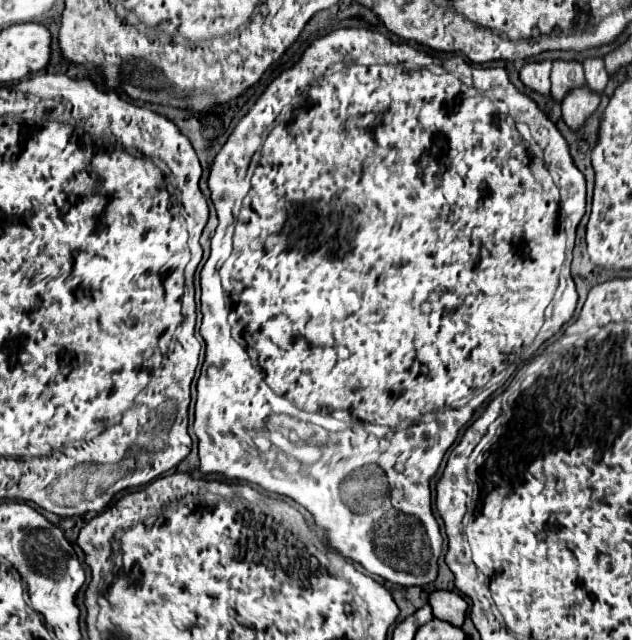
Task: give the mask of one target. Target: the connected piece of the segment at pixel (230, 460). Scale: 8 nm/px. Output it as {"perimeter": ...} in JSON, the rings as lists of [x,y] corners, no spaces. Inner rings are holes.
{"perimeter":[[[365,27],[334,30],[331,34],[319,38],[319,40],[315,40],[315,42],[307,48],[307,52],[303,54],[303,58],[297,62],[297,66],[285,70],[279,78],[275,78],[275,80],[267,86],[267,90],[263,92],[263,96],[261,96],[261,98],[257,100],[257,104],[249,110],[249,114],[237,124],[237,128],[233,130],[233,134],[229,136],[229,140],[227,140],[225,146],[221,148],[219,156],[217,156],[215,162],[213,162],[211,176],[209,176],[209,190],[211,190],[211,200],[213,200],[213,204],[215,204],[215,208],[217,208],[219,226],[217,226],[215,236],[211,238],[211,256],[209,256],[209,260],[205,262],[203,270],[201,270],[201,290],[203,290],[203,294],[201,294],[202,322],[199,333],[205,342],[205,359],[201,368],[201,376],[199,376],[199,380],[197,380],[197,404],[195,404],[195,434],[197,434],[197,438],[199,438],[201,472],[205,472],[205,474],[223,474],[225,478],[233,478],[233,480],[243,480],[243,482],[249,482],[249,484],[257,484],[257,486],[261,486],[261,488],[265,488],[265,490],[269,490],[269,492],[277,492],[277,494],[285,494],[285,496],[293,498],[295,502],[299,502],[301,506],[305,506],[305,508],[315,516],[317,526],[321,526],[321,528],[327,530],[327,538],[329,538],[327,544],[329,544],[331,548],[335,548],[337,552],[341,552],[345,558],[351,558],[351,560],[359,562],[367,572],[377,574],[377,576],[381,576],[383,580],[389,580],[389,582],[401,584],[401,586],[423,586],[423,584],[431,584],[431,582],[437,578],[437,560],[439,560],[439,554],[441,554],[443,536],[441,536],[441,532],[439,532],[439,524],[437,524],[437,520],[435,520],[435,516],[433,516],[433,512],[431,512],[429,480],[431,480],[431,476],[437,472],[437,468],[439,468],[439,464],[441,464],[441,458],[443,458],[443,454],[447,452],[447,448],[455,442],[455,438],[457,438],[461,426],[465,426],[473,417],[473,412],[475,412],[477,408],[480,408],[495,392],[494,389],[489,388],[489,380],[491,380],[495,374],[503,372],[503,370],[519,356],[521,346],[527,344],[527,342],[531,342],[531,340],[535,338],[535,334],[539,332],[537,338],[527,346],[527,358],[531,356],[531,352],[535,354],[535,348],[539,348],[547,338],[551,338],[553,334],[557,334],[557,332],[561,330],[561,326],[567,324],[567,322],[571,320],[573,312],[575,312],[575,306],[577,306],[577,298],[579,298],[579,296],[577,296],[577,290],[575,290],[575,282],[573,282],[571,274],[569,274],[569,262],[571,262],[571,252],[573,252],[573,244],[575,244],[577,224],[579,224],[579,220],[581,220],[583,214],[585,214],[585,178],[583,178],[583,174],[577,170],[577,166],[573,164],[573,158],[571,158],[571,154],[569,154],[567,142],[563,140],[561,132],[553,126],[553,122],[537,108],[537,104],[535,104],[531,98],[527,98],[527,96],[523,96],[523,94],[517,92],[517,88],[509,82],[509,78],[507,78],[507,74],[505,74],[503,68],[481,68],[481,66],[474,66],[463,59],[459,54],[443,57],[435,54],[435,58],[433,58],[433,62],[435,62],[435,74],[433,74],[433,72],[429,72],[429,70],[421,64],[421,58],[431,60],[431,56],[427,56],[425,52],[419,52],[417,47],[411,46],[409,43],[402,43],[400,45],[393,44],[393,42],[389,42],[389,38],[385,38],[383,34],[379,34],[379,32],[375,32],[375,30],[367,30]],[[390,63],[396,65],[399,63],[404,65],[412,63],[412,70],[403,70],[403,66],[391,66]],[[463,78],[475,82],[475,86],[467,86],[467,82],[465,82]],[[491,100],[493,102],[499,102],[499,104],[505,104],[507,116],[501,114],[501,112],[495,108],[495,104],[493,104]],[[547,302],[551,302],[551,314],[547,316],[547,320],[545,320],[545,324],[543,324],[543,310],[547,308]],[[245,350],[247,350],[247,352],[251,350],[253,356],[255,356],[255,360],[257,360],[257,356],[259,356],[259,367],[257,366],[257,362],[255,362]],[[356,422],[363,424],[365,430],[363,430],[363,428],[356,430]],[[369,464],[377,464],[381,470],[361,470],[363,466],[369,466]],[[357,468],[359,468],[359,484],[357,484],[357,482],[351,482],[351,474],[355,474]],[[377,472],[383,476],[383,478],[381,478],[383,486],[381,486],[381,488],[377,488],[377,486],[367,486],[367,482],[371,480],[369,476],[377,476]]]}

